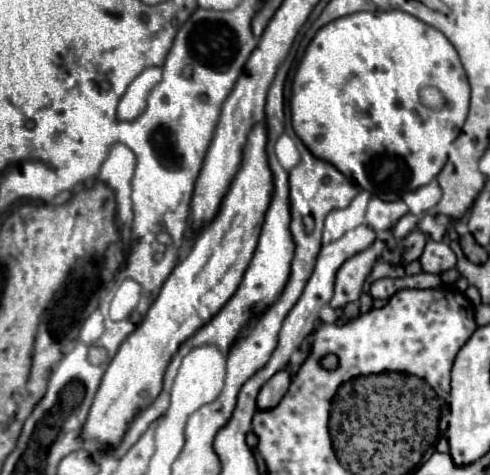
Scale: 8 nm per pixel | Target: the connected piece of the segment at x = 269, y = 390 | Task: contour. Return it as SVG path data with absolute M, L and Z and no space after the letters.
M287 369L277 371L277 373L261 387L261 393L259 393L259 397L257 397L257 407L263 409L263 411L275 407L275 405L281 401L281 397L287 393L289 383L291 383L289 371L287 371Z

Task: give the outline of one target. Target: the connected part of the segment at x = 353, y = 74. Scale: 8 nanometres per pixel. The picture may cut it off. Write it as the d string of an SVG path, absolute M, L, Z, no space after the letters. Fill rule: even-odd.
M393 9L393 11L361 11L361 13L347 15L347 17L339 17L339 19L331 21L329 25L321 27L319 33L313 37L313 41L309 43L309 47L307 47L299 67L297 67L295 79L293 79L291 119L293 119L293 129L299 135L299 139L307 145L307 149L315 157L333 163L347 179L351 179L351 183L355 181L361 189L365 189L371 195L377 195L379 199L385 199L385 201L397 201L397 199L401 199L401 195L405 191L415 191L415 189L427 185L443 169L443 165L447 161L449 143L461 133L467 111L469 111L469 81L467 81L467 75L463 71L463 65L459 61L455 47L449 43L449 39L441 31L433 29L431 25L427 25L427 23L419 21L417 17L413 17L405 11L399 11L399 9ZM425 87L437 87L443 93L445 105L441 109L431 109L431 107L425 107L421 103L419 93Z

